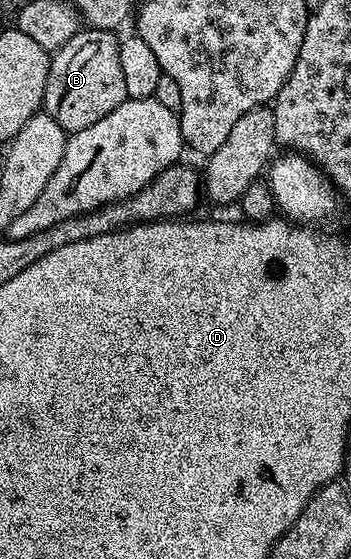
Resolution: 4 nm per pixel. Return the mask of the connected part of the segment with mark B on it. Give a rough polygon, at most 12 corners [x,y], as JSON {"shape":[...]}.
{"shape":[[83,28],[51,56],[42,104],[67,133],[128,100],[119,38]]}

